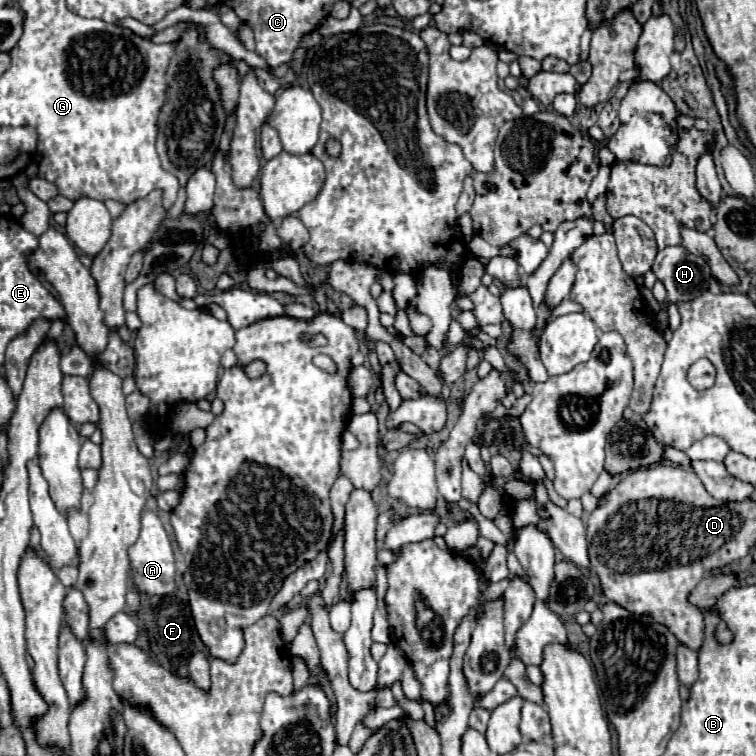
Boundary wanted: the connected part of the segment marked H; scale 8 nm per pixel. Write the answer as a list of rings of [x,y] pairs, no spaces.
[[[668,246],[656,254],[652,264],[656,280],[666,286],[668,302],[684,302],[696,298],[710,288],[710,266],[704,258],[690,254],[682,246]]]

